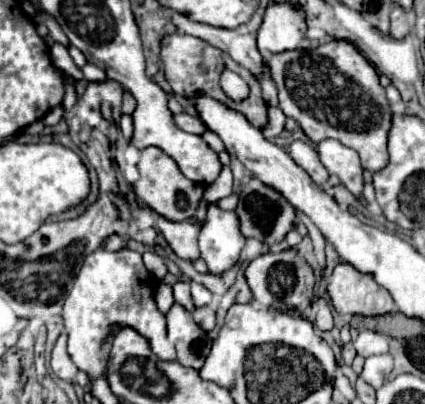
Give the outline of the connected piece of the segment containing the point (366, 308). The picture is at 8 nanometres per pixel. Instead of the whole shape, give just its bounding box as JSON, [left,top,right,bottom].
[328,262,392,316]

